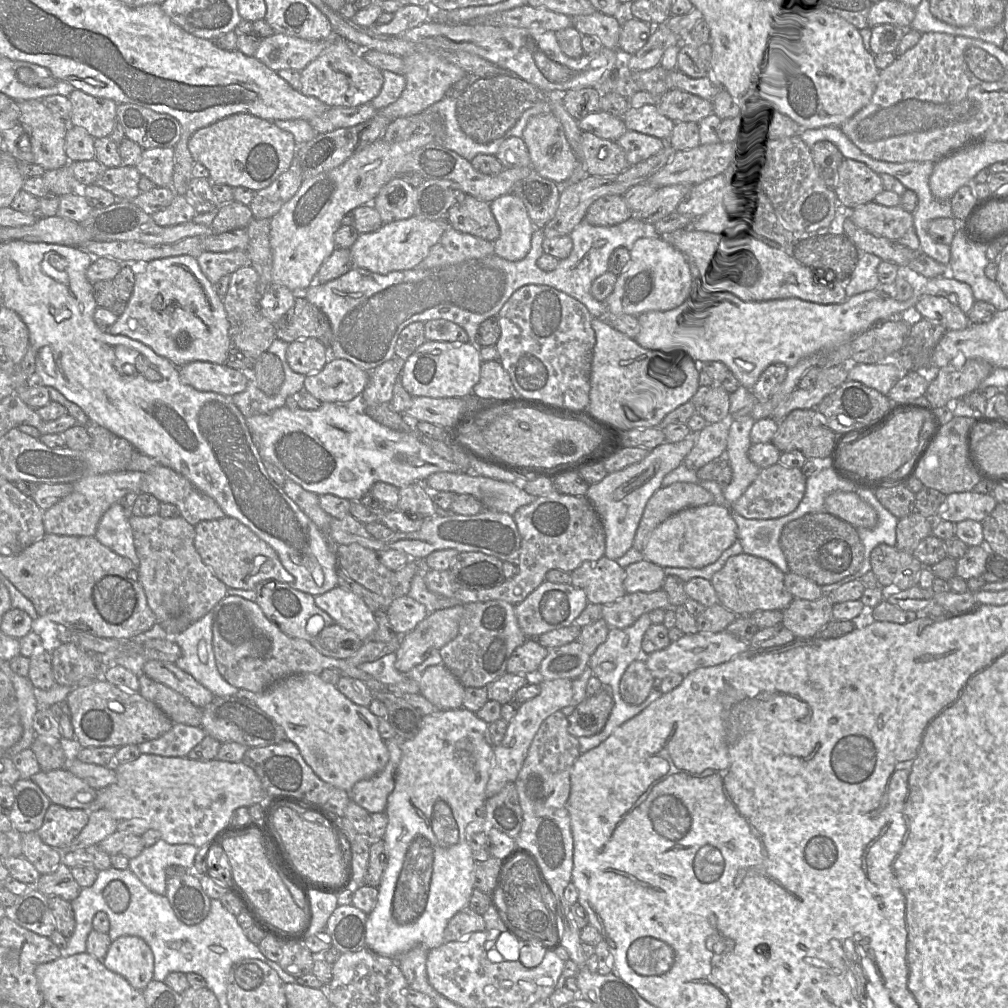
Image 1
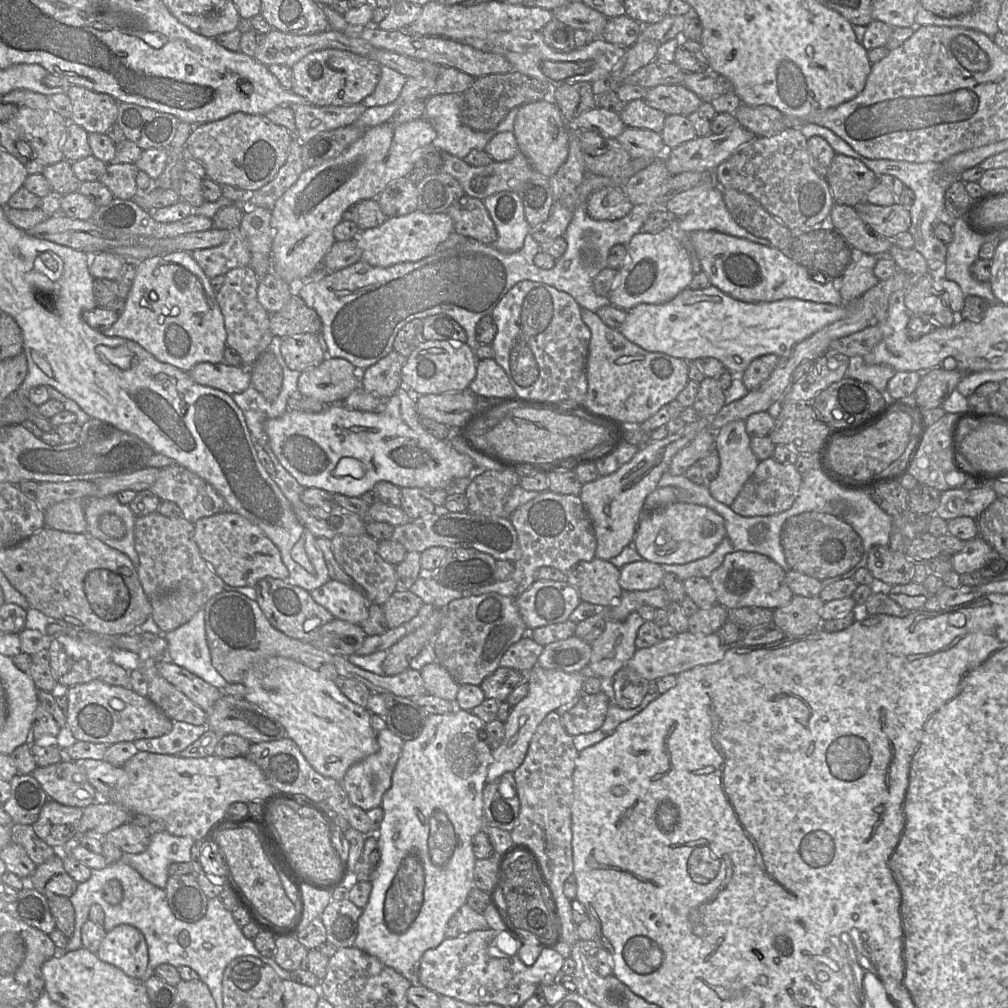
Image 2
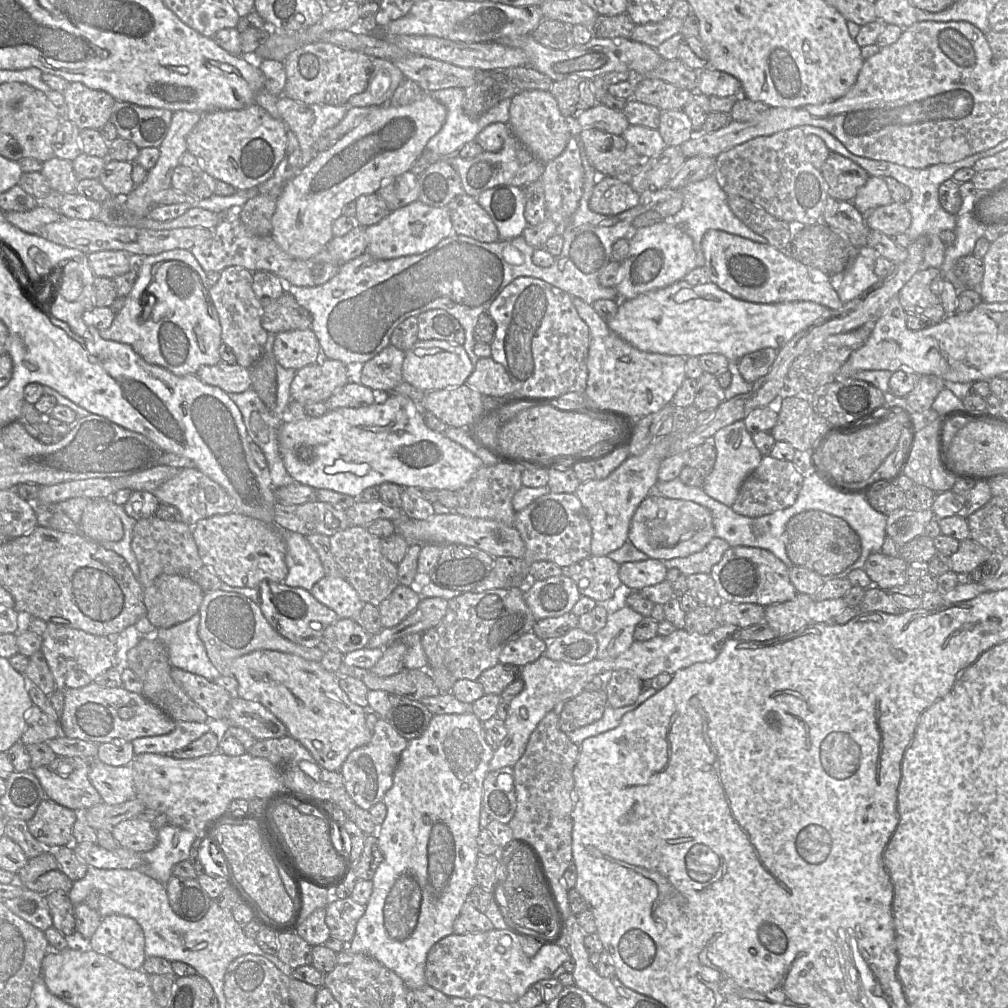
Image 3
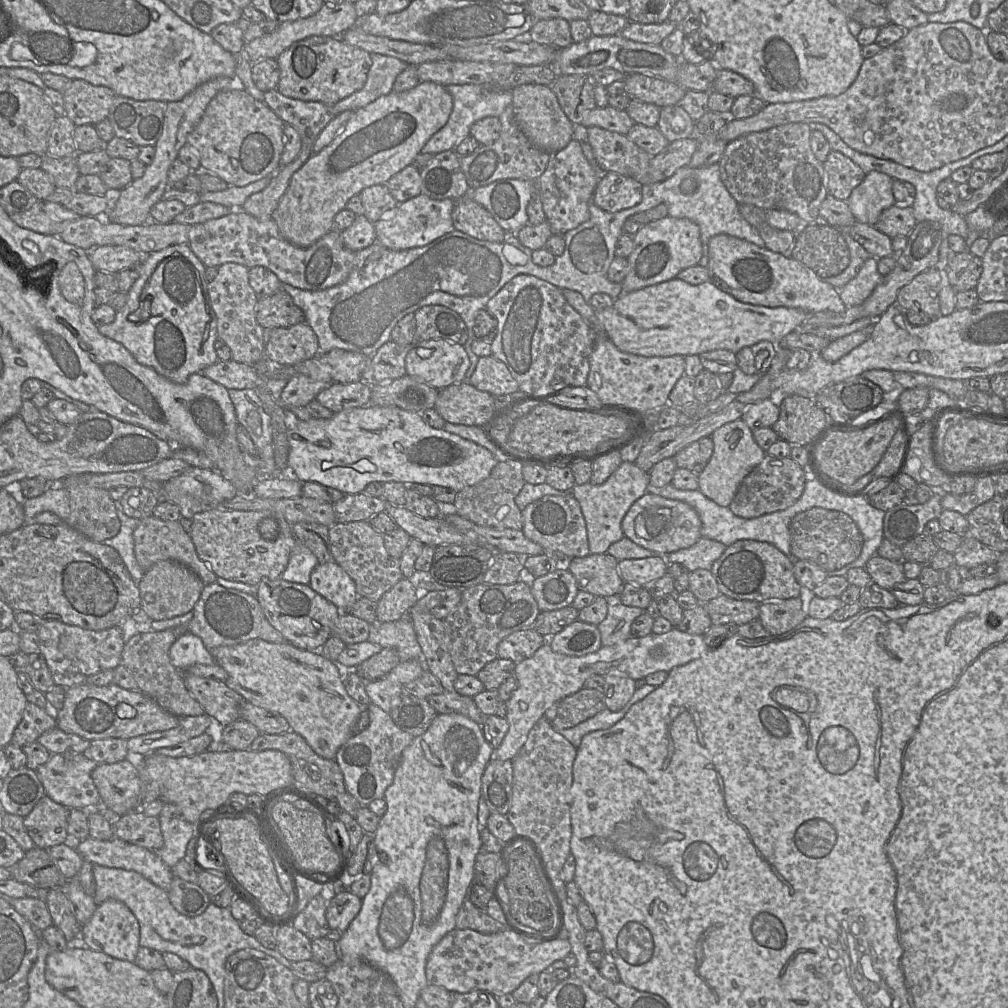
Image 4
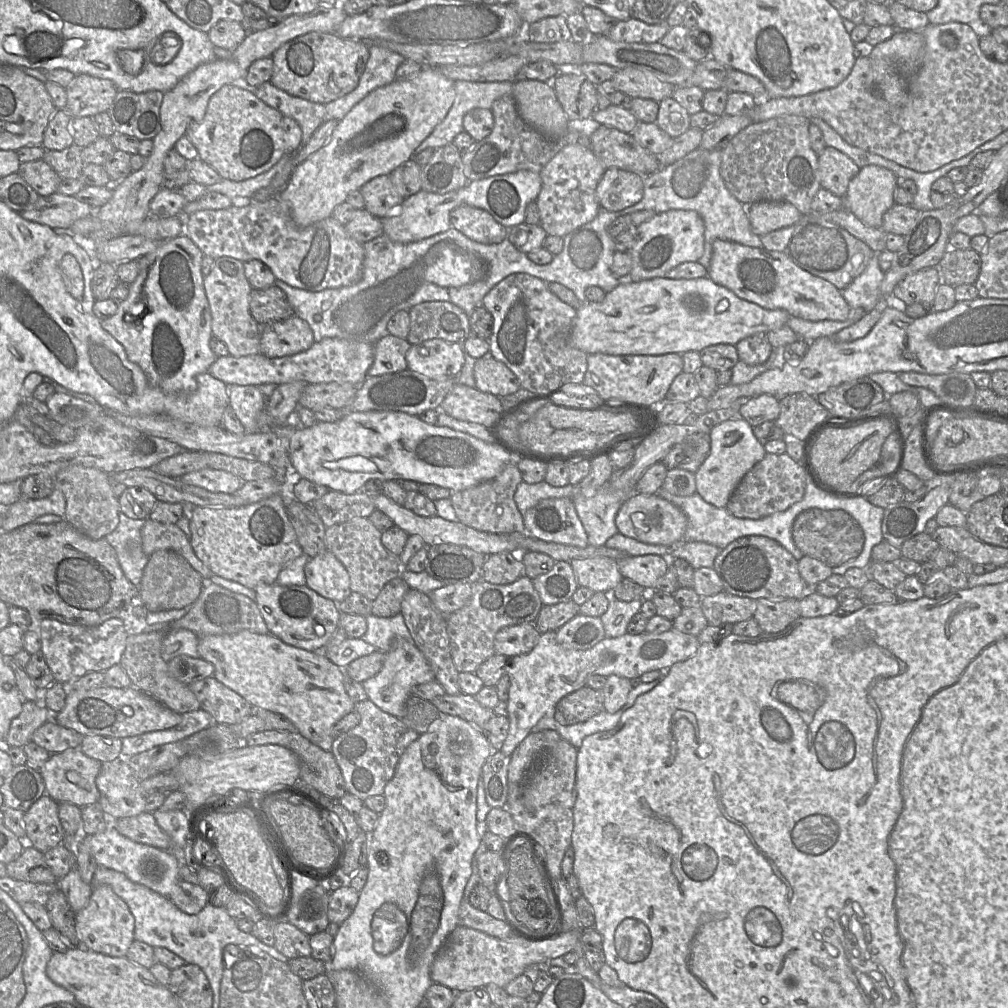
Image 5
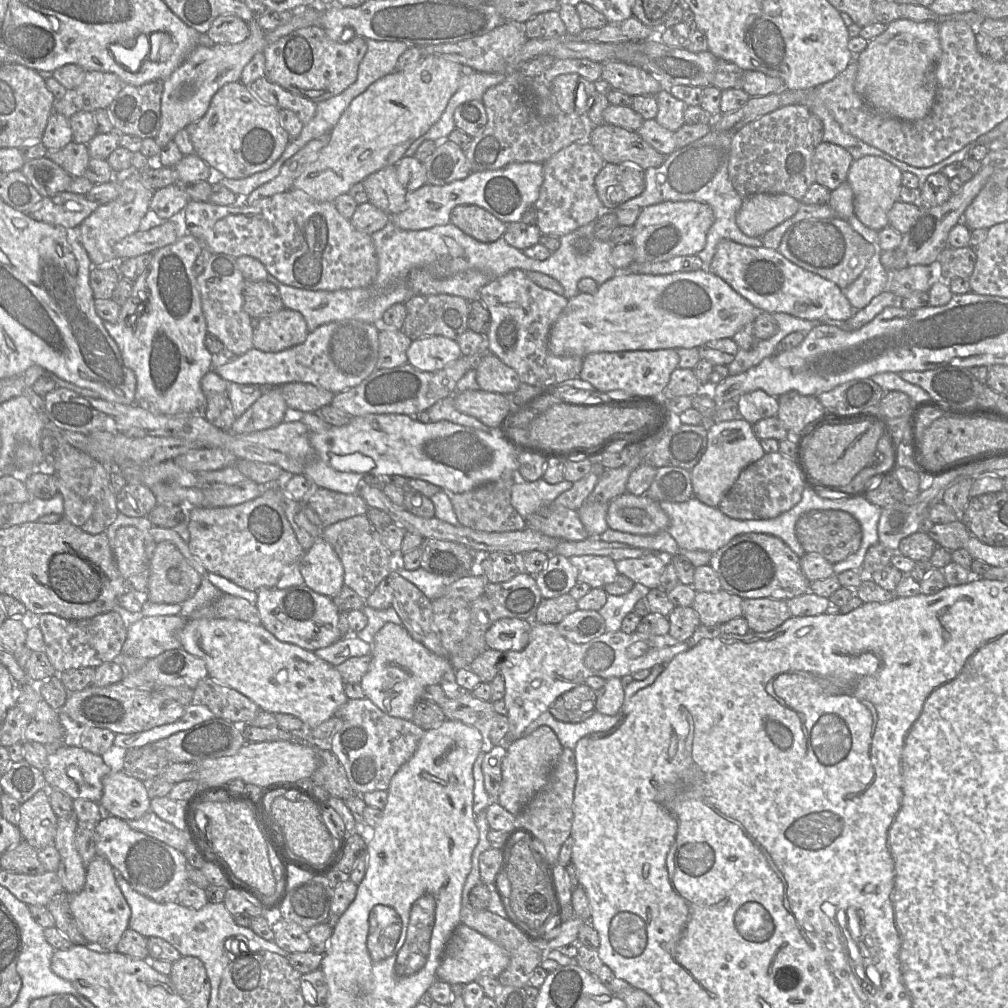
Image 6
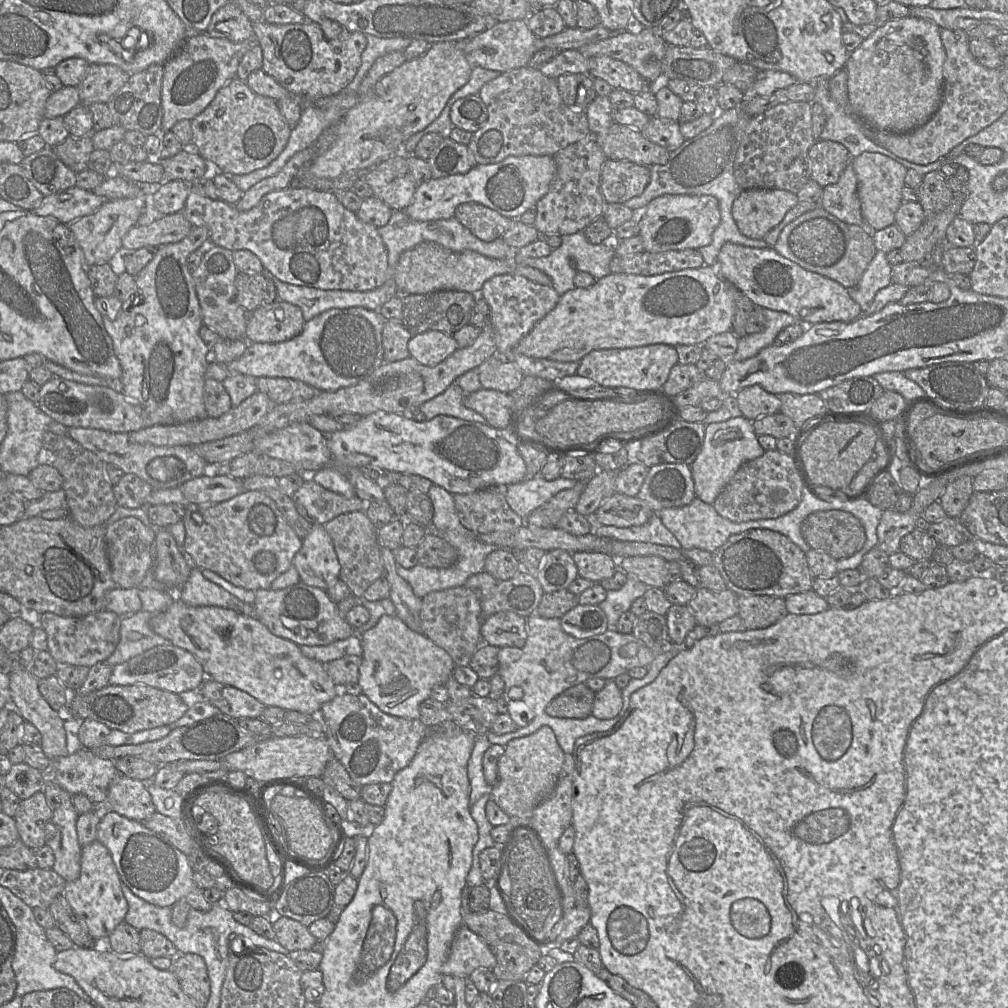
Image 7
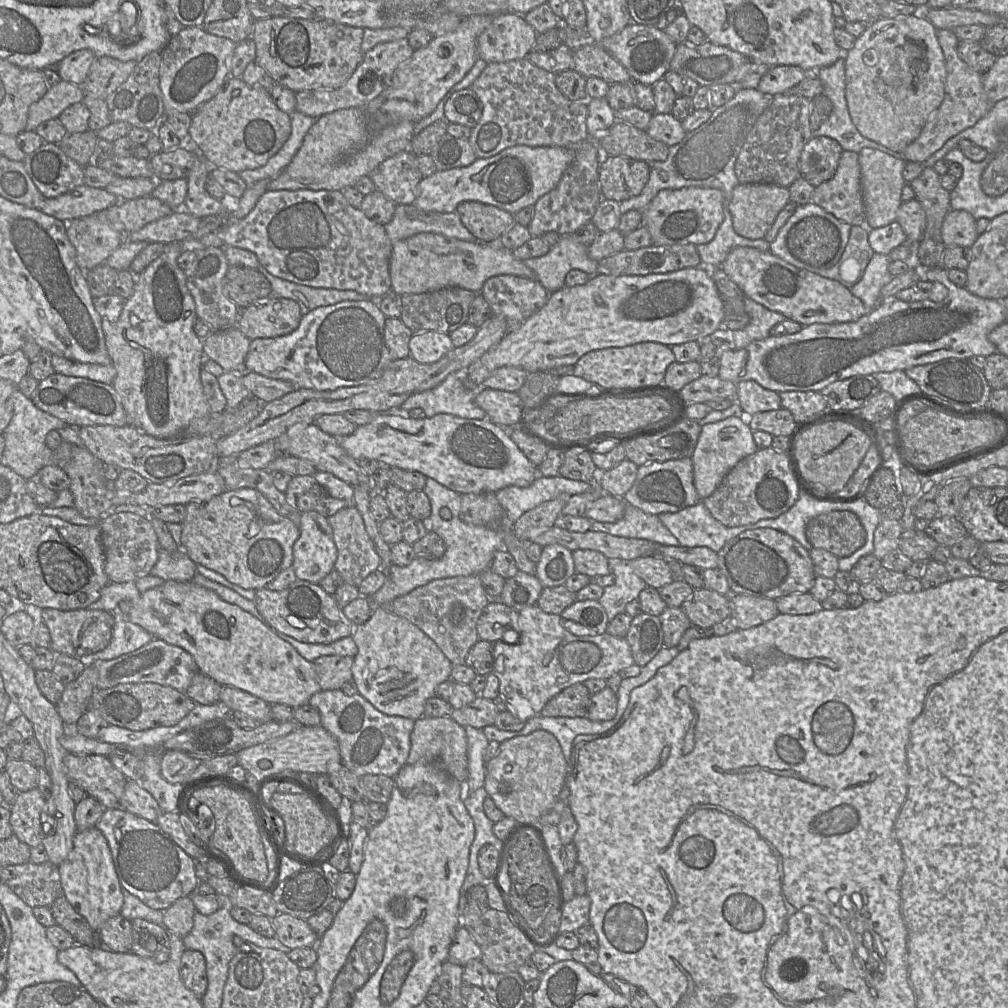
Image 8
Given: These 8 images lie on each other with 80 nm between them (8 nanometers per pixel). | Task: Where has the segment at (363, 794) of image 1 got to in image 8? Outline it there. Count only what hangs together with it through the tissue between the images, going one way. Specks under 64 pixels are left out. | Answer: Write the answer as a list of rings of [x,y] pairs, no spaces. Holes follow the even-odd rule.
[[[341,689],[321,690],[307,704],[320,712],[321,726],[338,741],[342,764],[358,777],[365,774],[395,777],[407,764],[415,720],[386,715],[359,693],[348,696]]]

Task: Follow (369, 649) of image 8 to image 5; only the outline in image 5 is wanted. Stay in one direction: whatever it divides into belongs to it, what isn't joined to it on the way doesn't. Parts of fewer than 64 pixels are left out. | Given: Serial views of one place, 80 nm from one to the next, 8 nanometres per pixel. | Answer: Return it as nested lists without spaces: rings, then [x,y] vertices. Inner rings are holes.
[[[396,638],[393,647],[386,653],[381,670],[375,676],[362,682],[362,685],[369,700],[384,712],[400,719],[403,716],[403,709],[407,698],[411,695],[412,688],[434,679],[431,666],[415,643],[408,642],[403,638]]]

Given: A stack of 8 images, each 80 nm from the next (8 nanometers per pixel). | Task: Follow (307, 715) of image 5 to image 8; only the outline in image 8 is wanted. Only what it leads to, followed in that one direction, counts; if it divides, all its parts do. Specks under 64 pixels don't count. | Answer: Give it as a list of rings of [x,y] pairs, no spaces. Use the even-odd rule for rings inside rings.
[[[174,580],[164,581],[162,585],[149,589],[141,594],[137,601],[121,601],[118,605],[118,612],[128,621],[146,630],[154,637],[154,639],[163,640],[168,644],[178,646],[188,652],[194,658],[199,672],[209,676],[220,685],[234,687],[246,691],[254,696],[263,699],[271,705],[285,704],[290,706],[291,708],[296,708],[309,703],[311,696],[322,690],[317,680],[314,663],[302,657],[293,647],[293,645],[280,638],[279,635],[266,622],[259,620],[258,618],[238,607],[237,605],[230,604],[222,600],[214,591],[197,585],[196,583],[192,582],[192,580],[188,582],[178,582]]]

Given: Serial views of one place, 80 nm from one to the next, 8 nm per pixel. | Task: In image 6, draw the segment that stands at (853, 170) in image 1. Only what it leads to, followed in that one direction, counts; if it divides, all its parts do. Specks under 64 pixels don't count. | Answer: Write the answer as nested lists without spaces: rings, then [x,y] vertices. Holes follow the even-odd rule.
[[[829,142],[820,143],[815,146],[812,156],[815,182],[830,191],[836,189],[847,180],[853,161],[851,154],[843,147]]]

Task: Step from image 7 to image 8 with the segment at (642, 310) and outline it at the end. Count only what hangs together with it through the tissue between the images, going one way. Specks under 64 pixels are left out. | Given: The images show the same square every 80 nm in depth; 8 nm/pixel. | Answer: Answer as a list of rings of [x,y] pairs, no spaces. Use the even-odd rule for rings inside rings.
[[[704,266],[697,268],[683,268],[673,272],[657,273],[648,275],[619,275],[610,276],[596,274],[582,285],[565,286],[560,290],[550,293],[547,303],[536,313],[524,321],[517,329],[508,331],[501,341],[489,349],[479,359],[466,368],[466,379],[475,385],[482,387],[486,378],[496,369],[505,366],[518,367],[529,372],[549,371],[560,366],[574,366],[576,362],[586,353],[593,350],[600,350],[609,347],[625,347],[641,342],[658,342],[668,346],[683,344],[689,341],[701,341],[708,339],[709,336],[723,325],[725,318],[724,302],[718,292],[715,281],[711,277],[711,269]]]

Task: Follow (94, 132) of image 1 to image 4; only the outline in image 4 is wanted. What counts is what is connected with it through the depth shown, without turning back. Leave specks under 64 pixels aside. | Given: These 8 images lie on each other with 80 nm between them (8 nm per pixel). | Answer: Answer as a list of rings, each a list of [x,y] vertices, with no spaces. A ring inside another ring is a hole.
[[[73,79],[63,91],[65,115],[77,125],[96,125],[108,117],[117,95],[106,86]]]

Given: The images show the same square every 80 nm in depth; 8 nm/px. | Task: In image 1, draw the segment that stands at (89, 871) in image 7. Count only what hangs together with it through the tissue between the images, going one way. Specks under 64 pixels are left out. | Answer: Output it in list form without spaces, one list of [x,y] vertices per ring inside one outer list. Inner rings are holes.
[[[121,936],[112,941],[102,963],[124,977],[138,991],[143,991],[154,976],[154,956],[148,944],[137,936]]]

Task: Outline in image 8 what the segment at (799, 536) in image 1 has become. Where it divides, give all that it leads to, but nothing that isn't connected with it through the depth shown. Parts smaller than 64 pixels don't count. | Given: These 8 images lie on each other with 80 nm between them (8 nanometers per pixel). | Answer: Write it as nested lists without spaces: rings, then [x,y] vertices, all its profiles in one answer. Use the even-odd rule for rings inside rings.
[[[833,510],[812,518],[806,525],[806,536],[813,547],[824,549],[838,558],[852,555],[866,543],[866,530],[861,520],[847,510]]]

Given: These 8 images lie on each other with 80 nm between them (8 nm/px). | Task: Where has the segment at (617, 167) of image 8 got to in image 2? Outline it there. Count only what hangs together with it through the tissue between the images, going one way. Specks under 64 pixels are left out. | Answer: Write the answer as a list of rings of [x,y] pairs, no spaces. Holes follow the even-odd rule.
[[[605,187],[591,194],[587,213],[596,220],[617,220],[626,216],[634,207],[623,187]]]

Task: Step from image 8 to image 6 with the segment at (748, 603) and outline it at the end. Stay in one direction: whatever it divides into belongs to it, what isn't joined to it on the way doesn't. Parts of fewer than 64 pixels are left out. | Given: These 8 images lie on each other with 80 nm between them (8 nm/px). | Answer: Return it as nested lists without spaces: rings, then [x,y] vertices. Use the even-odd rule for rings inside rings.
[[[744,598],[742,616],[751,631],[768,632],[780,626],[792,615],[784,599]]]

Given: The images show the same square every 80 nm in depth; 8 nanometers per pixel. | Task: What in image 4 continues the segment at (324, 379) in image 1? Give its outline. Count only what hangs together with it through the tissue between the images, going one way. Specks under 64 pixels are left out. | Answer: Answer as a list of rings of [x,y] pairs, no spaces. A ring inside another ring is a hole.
[[[297,374],[288,378],[288,383],[281,393],[280,401],[285,409],[307,406],[331,384],[326,381],[314,380],[304,374]]]

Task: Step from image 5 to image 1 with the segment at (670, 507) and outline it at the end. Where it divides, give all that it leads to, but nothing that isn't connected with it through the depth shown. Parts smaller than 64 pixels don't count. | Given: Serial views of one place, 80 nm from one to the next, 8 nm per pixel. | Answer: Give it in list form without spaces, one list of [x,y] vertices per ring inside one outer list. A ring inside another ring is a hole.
[[[712,503],[683,509],[667,518],[651,532],[641,552],[662,568],[703,568],[714,563],[736,540],[737,525],[730,510]]]

